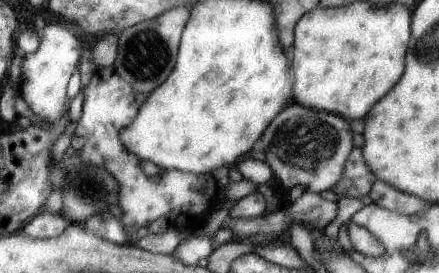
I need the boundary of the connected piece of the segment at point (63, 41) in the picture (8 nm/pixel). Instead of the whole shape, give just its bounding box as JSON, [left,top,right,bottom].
[20,24,84,125]

